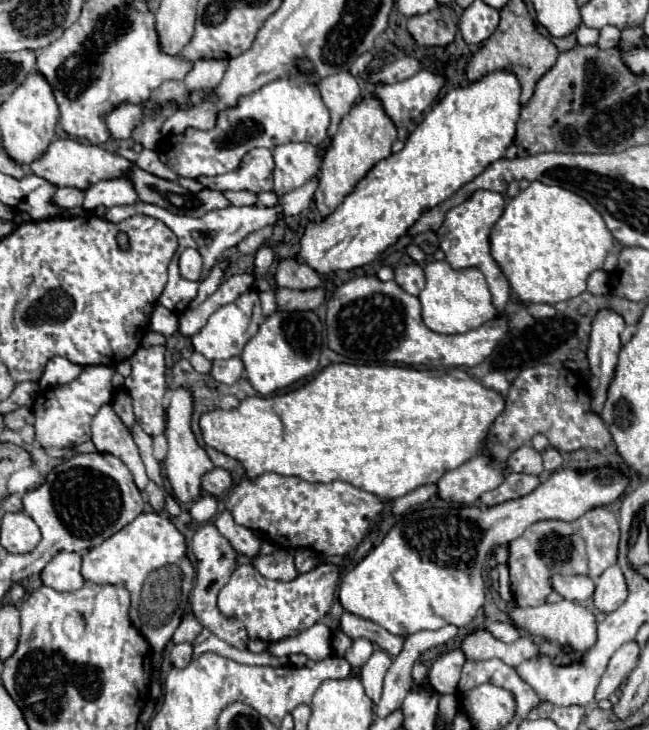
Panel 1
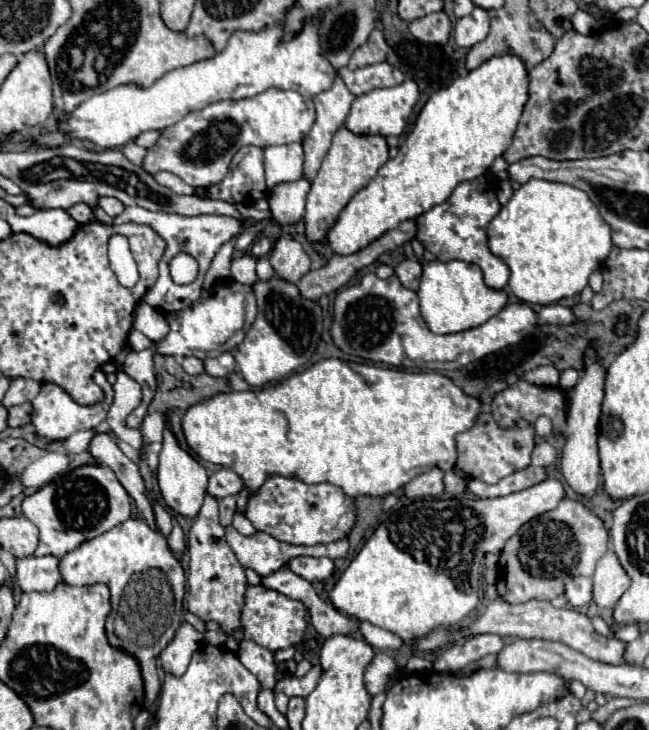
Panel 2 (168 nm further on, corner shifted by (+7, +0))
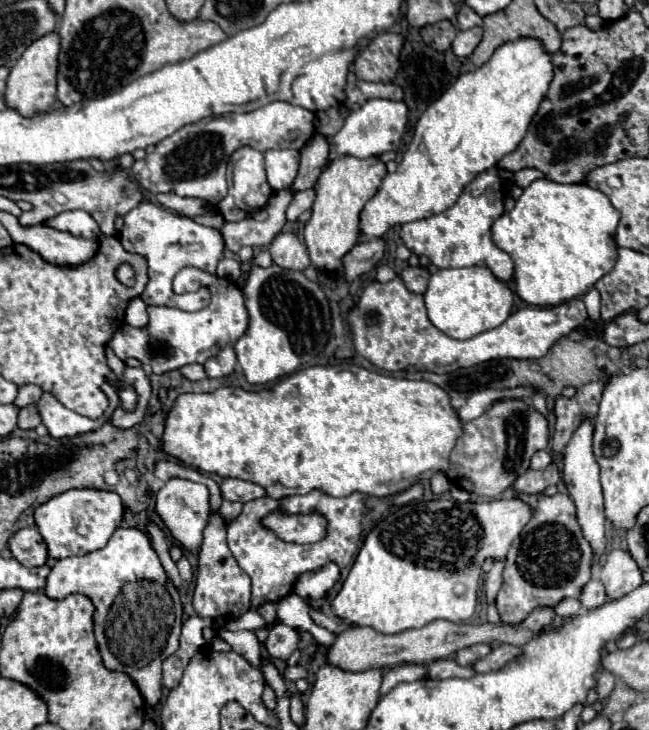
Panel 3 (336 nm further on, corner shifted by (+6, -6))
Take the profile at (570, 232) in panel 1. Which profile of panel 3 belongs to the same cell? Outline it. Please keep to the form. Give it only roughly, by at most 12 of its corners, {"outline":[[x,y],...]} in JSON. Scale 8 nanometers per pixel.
{"outline":[[539,178],[495,220],[533,306],[587,294],[617,262],[619,212]]}

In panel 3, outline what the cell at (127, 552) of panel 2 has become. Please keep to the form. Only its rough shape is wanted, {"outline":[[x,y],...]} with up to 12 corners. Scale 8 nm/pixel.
{"outline":[[149,538],[57,560],[45,594],[85,594],[109,670],[147,706],[179,648],[181,602]]}

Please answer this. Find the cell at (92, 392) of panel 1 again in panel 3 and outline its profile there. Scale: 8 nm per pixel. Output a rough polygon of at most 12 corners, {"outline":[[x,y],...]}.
{"outline":[[103,384],[109,408],[103,418],[65,408],[53,394],[43,392],[39,414],[53,438],[101,428],[119,404],[111,384]]}

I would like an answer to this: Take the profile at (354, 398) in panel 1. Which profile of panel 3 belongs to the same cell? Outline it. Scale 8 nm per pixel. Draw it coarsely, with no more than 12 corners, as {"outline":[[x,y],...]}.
{"outline":[[301,368],[179,394],[161,450],[271,498],[447,472],[425,380]]}

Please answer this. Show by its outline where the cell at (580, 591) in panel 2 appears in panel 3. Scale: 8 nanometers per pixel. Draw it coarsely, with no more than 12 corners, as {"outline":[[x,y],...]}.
{"outline":[[589,580],[579,596],[585,610],[607,602],[605,586]]}

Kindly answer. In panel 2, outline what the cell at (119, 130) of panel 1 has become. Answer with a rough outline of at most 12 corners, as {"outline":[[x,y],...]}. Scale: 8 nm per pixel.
{"outline":[[318,22],[234,32],[224,52],[150,88],[82,102],[36,144],[68,134],[118,148],[210,102],[274,86],[312,98],[336,70]]}

